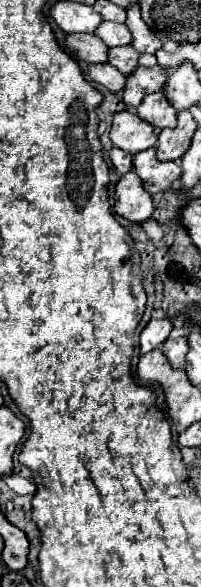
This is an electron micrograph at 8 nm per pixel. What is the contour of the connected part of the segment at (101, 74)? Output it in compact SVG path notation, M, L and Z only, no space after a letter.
M110 63L90 65L90 79L100 83L102 87L106 87L110 93L120 93L126 85L126 77Z

